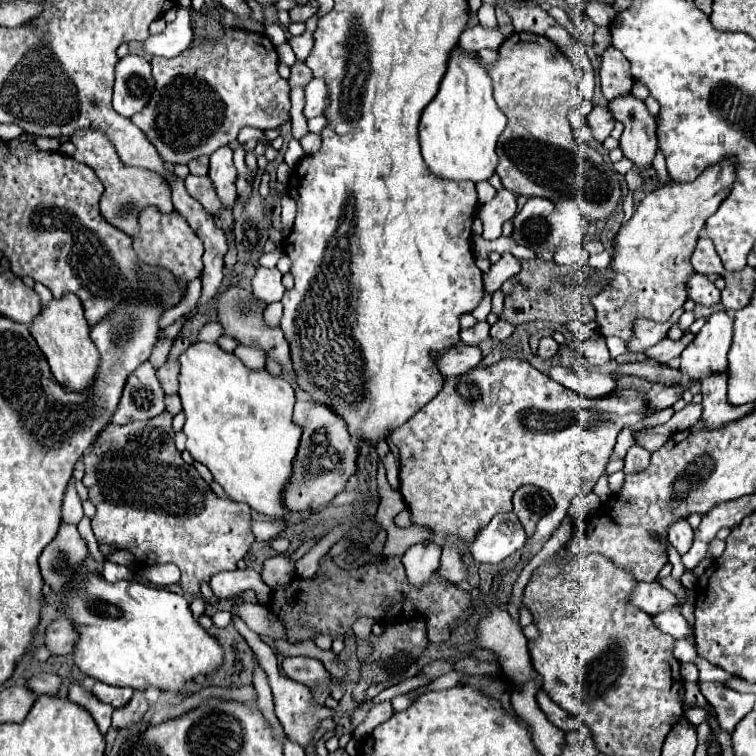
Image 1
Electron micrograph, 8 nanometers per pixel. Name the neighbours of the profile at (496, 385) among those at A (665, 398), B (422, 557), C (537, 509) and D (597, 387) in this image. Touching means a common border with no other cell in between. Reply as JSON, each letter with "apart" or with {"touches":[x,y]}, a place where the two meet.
{"A":{"touches":[656,410]},"B":{"touches":[435,544]},"C":{"touches":[534,485]},"D":{"touches":[576,392]}}

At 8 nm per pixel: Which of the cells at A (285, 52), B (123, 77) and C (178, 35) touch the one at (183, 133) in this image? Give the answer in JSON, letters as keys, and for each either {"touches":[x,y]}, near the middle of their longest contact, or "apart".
{"A":{"touches":[278,55]},"B":{"touches":[152,92]},"C":{"touches":[183,51]}}

